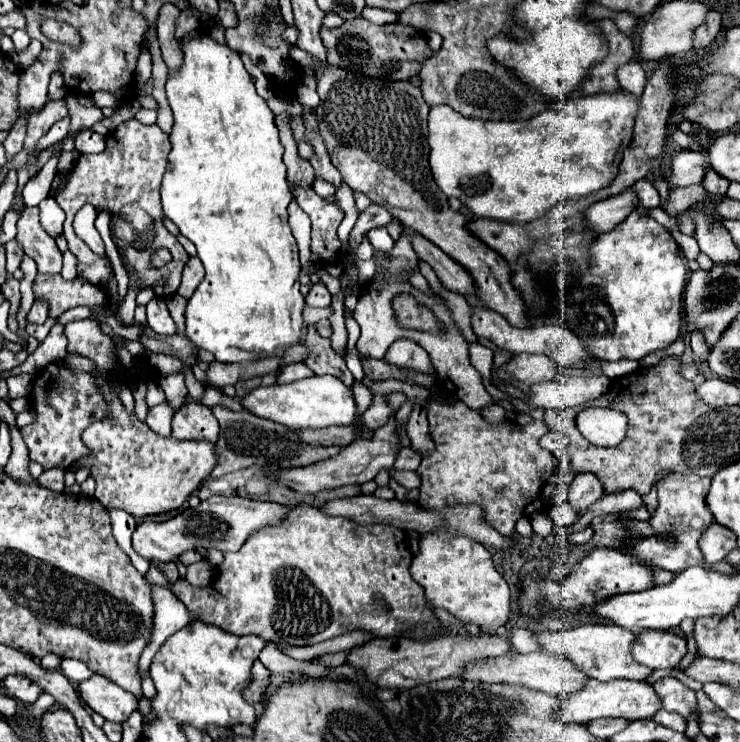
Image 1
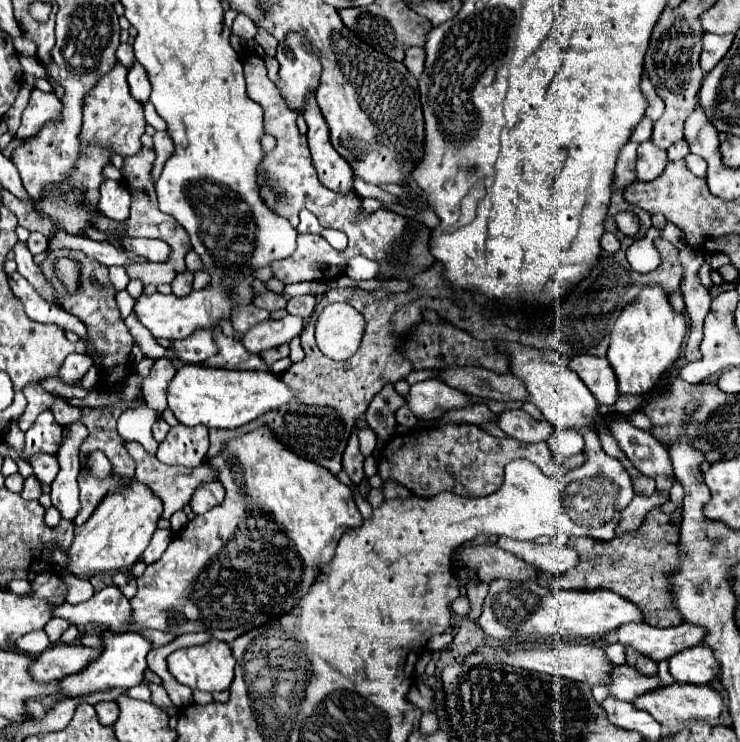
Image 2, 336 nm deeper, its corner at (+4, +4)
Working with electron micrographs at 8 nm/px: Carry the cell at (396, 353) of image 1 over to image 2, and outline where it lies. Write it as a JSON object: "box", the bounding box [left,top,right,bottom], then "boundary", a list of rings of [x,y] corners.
{"box":[344,256,380,280],"boundary":[[[356,256],[356,258],[348,260],[344,274],[350,276],[352,280],[374,280],[374,278],[380,278],[380,266],[374,260]]]}

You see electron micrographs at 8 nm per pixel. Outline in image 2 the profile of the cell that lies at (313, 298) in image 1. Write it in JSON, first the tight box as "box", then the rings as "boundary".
{"box":[286,296,316,318],"boundary":[[[296,296],[296,298],[288,300],[286,310],[288,310],[288,314],[310,318],[310,314],[314,312],[314,306],[316,306],[316,298],[314,296]]]}

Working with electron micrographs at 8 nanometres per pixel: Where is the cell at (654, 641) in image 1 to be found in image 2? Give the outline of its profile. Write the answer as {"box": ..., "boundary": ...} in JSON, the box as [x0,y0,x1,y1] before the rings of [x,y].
{"box":[666,644,718,684],"boundary":[[[702,644],[676,652],[666,662],[670,674],[682,684],[708,684],[718,676],[718,662],[712,650]]]}

